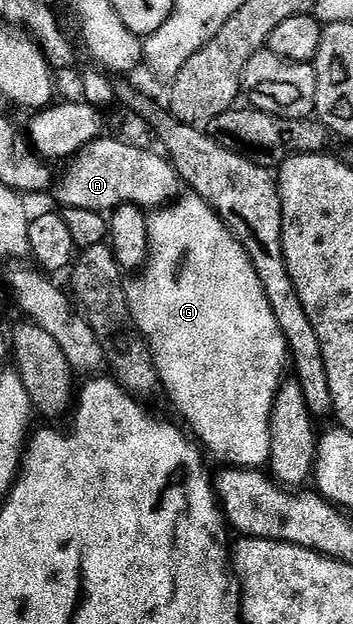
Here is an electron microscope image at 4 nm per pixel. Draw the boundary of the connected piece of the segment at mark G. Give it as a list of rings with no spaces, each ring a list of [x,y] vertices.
[[[195,194],[187,195],[181,195],[175,202],[153,211],[147,217],[149,257],[142,272],[144,277],[136,285],[128,288],[128,308],[132,312],[132,320],[136,323],[136,327],[148,341],[148,347],[152,349],[152,357],[156,363],[156,372],[160,376],[163,391],[165,393],[168,391],[172,395],[172,404],[180,411],[179,419],[187,425],[191,435],[203,445],[207,455],[217,456],[222,462],[221,465],[224,466],[260,470],[267,465],[270,458],[270,414],[274,406],[274,398],[286,376],[284,364],[286,368],[286,361],[289,359],[288,343],[282,330],[278,330],[278,320],[274,318],[274,312],[270,310],[270,304],[258,282],[258,276],[254,274],[252,263],[249,262],[242,246],[236,241],[236,237],[228,231],[228,227],[222,223],[207,202]]]

